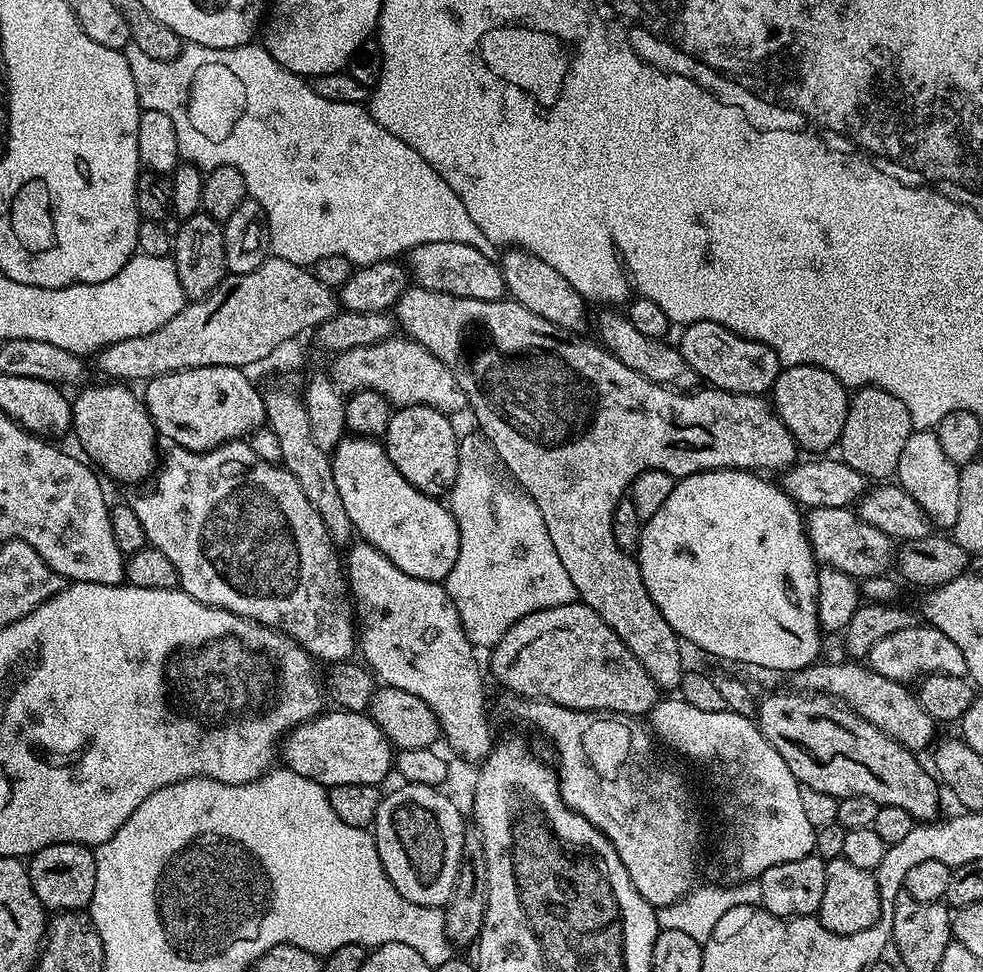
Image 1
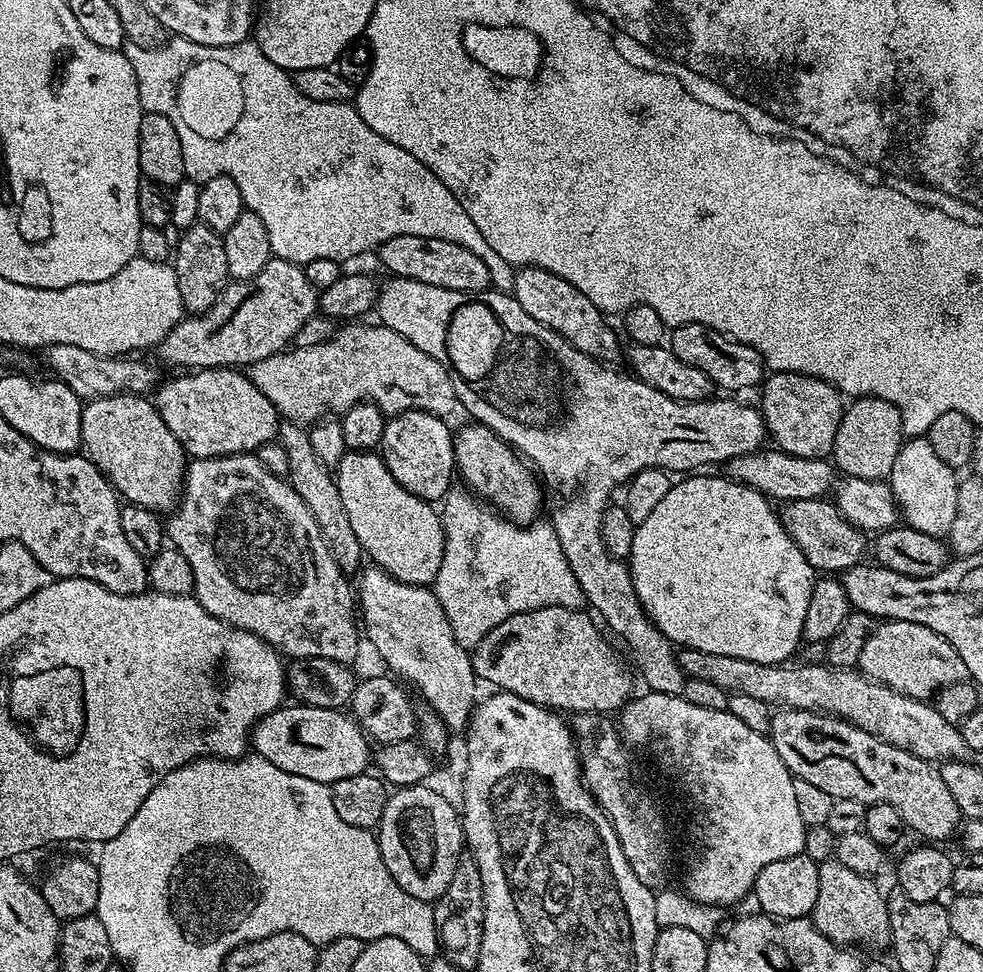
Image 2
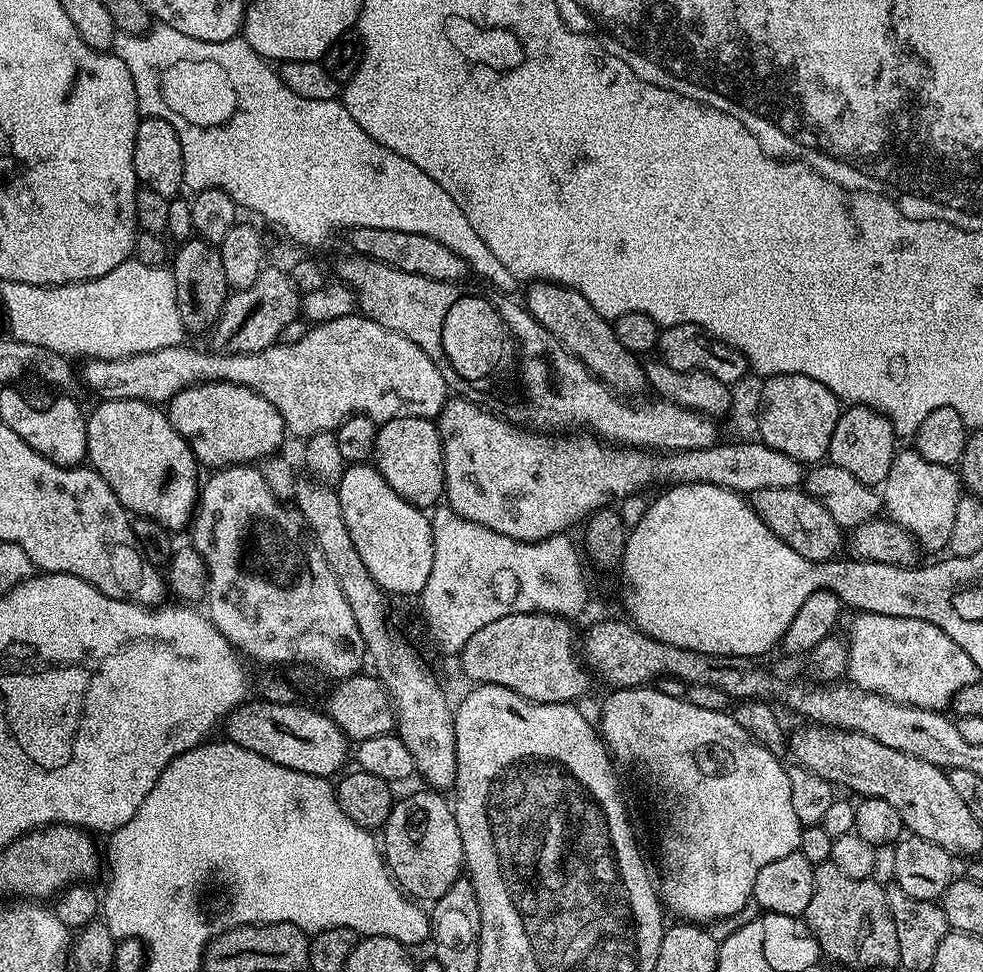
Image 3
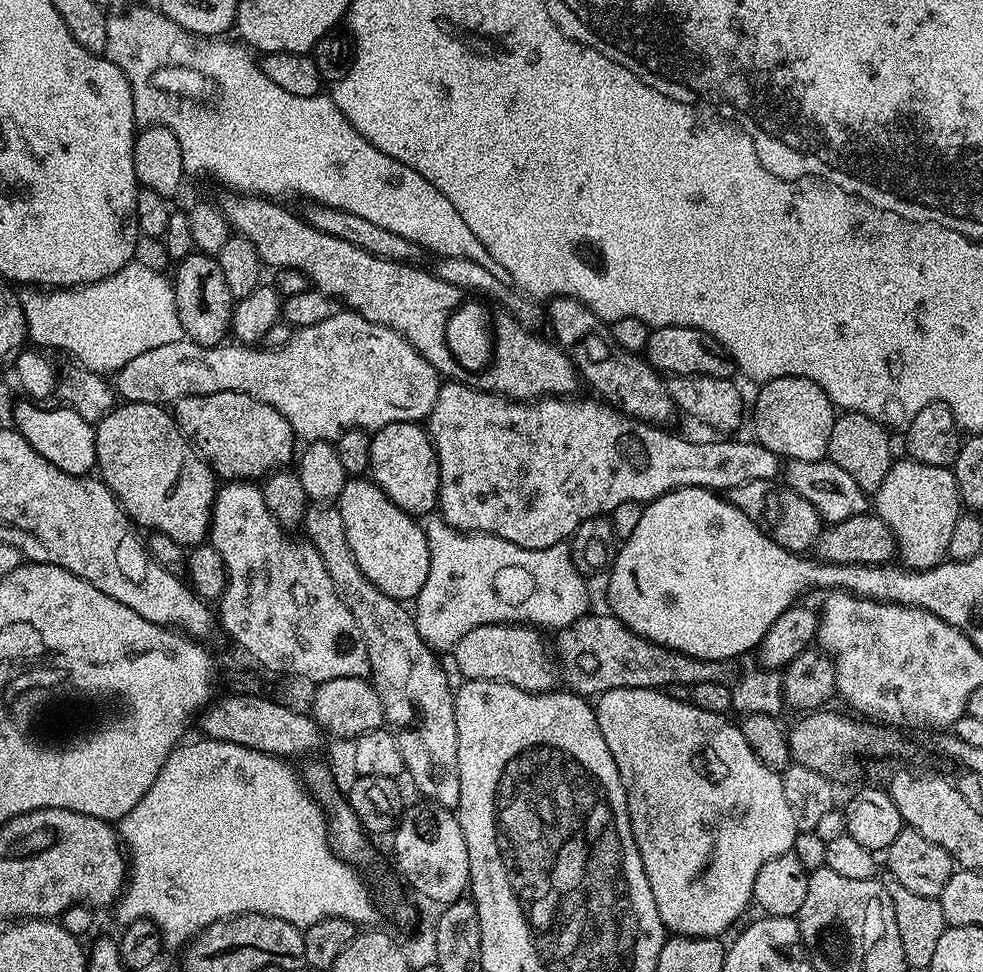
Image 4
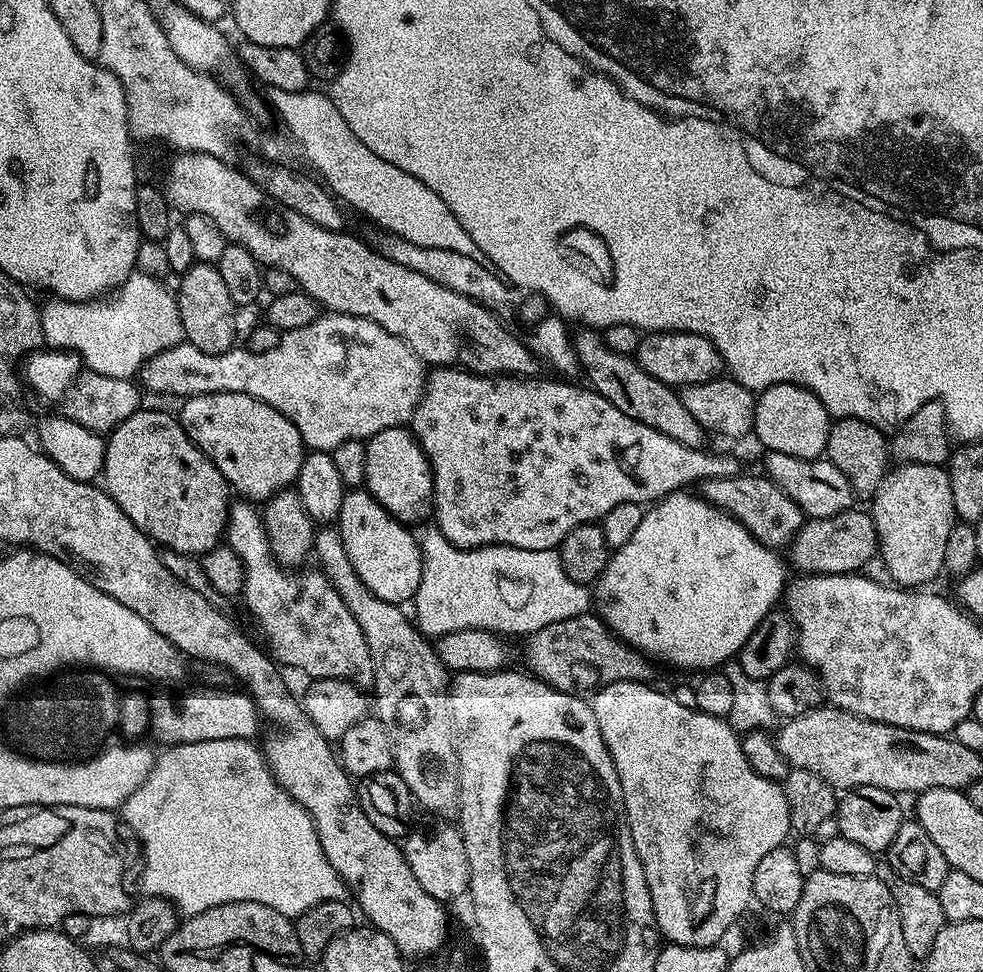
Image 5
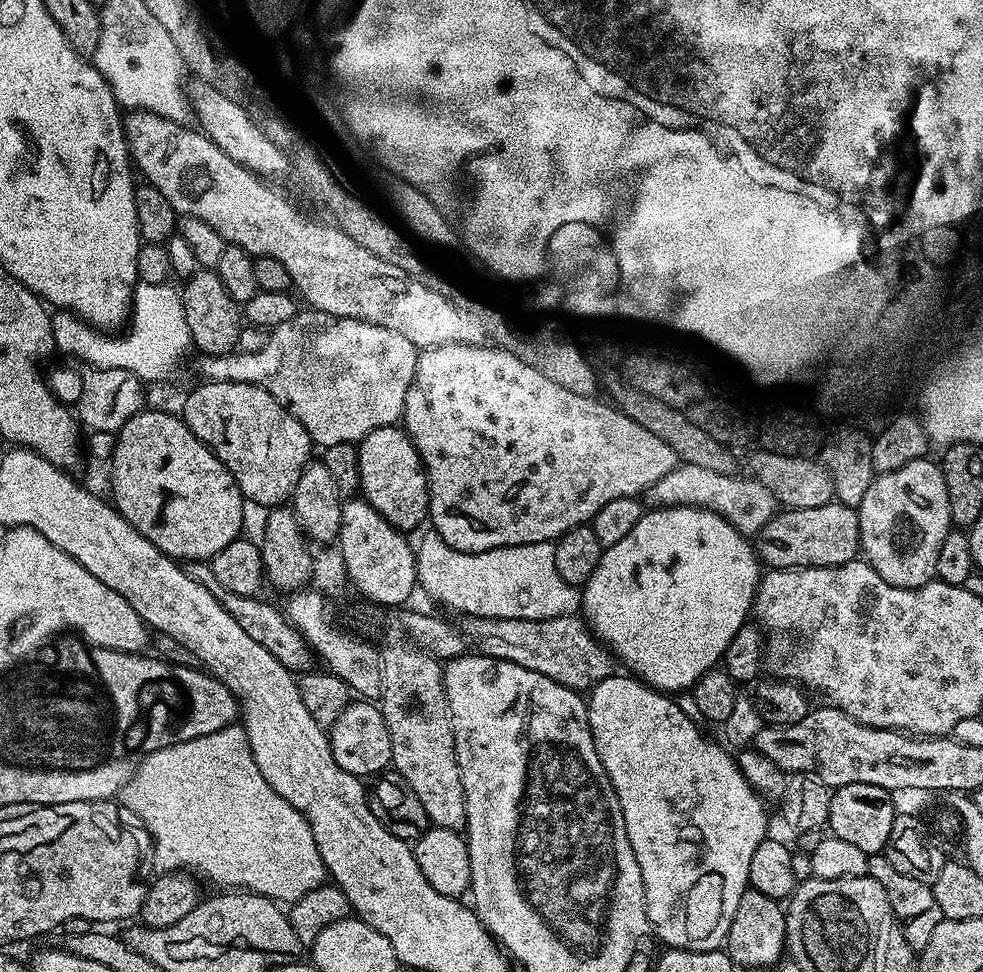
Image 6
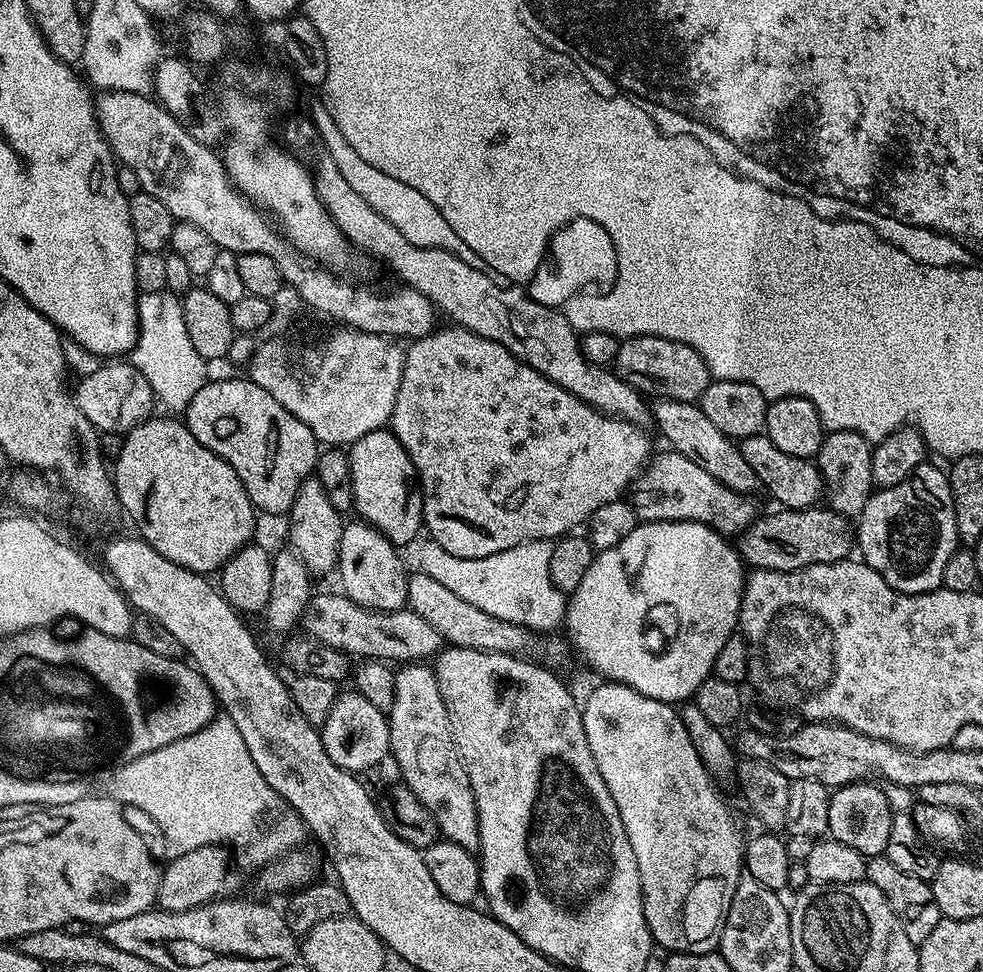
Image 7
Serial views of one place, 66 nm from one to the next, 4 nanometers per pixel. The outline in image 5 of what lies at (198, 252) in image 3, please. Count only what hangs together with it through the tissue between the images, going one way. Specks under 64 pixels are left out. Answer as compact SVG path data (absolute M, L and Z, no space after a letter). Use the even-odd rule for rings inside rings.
M215 264L192 265L187 272L179 277L180 289L175 289L178 314L182 318L184 340L198 346L202 354L222 354L230 351L237 343L236 312L238 306L226 291L226 282L222 282L222 274Z

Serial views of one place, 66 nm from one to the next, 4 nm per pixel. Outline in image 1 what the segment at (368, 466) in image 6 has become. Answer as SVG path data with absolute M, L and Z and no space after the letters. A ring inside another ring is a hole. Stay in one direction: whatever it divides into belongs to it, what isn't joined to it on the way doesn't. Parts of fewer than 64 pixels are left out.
M421 404L396 408L390 418L390 426L382 437L386 454L390 462L394 462L398 474L402 474L402 478L406 478L410 486L427 496L447 497L458 474L460 441L452 420L449 413Z

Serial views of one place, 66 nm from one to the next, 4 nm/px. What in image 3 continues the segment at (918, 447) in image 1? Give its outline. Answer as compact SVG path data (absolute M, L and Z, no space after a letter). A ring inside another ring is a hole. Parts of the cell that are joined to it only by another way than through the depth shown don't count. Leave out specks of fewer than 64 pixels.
M900 450L892 459L890 474L884 479L882 485L882 508L887 519L905 528L925 553L940 551L943 553L950 542L950 530L954 527L954 513L961 495L960 477L952 468L928 462L920 452L915 450L909 450L909 452Z

